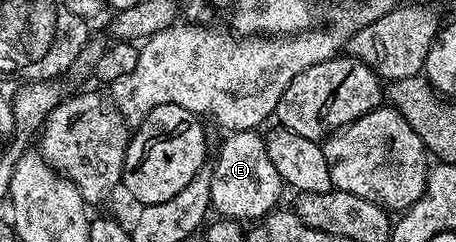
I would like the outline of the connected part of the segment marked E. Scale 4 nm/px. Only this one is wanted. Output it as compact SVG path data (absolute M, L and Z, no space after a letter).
M247 129L237 133L228 133L216 153L216 162L211 162L210 195L211 208L216 209L221 218L252 223L263 219L281 204L280 189L282 182L270 155L266 155L264 137L257 130Z

